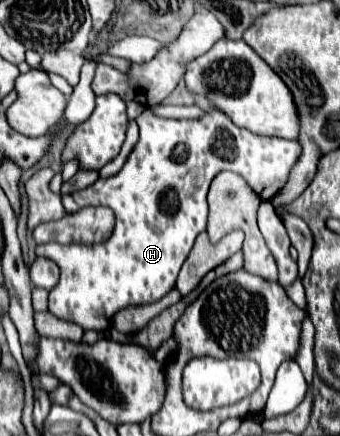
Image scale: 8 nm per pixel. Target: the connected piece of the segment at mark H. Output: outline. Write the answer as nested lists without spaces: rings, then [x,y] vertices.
[[[145,108],[139,118],[139,142],[129,154],[121,172],[111,178],[97,180],[93,186],[63,196],[63,208],[67,214],[81,210],[83,206],[109,206],[117,216],[115,230],[107,242],[101,246],[83,246],[83,244],[39,244],[35,248],[37,256],[53,260],[61,268],[59,284],[49,292],[49,312],[61,320],[79,324],[83,330],[107,332],[111,328],[113,316],[125,306],[153,304],[161,300],[169,290],[175,288],[177,274],[187,260],[187,254],[197,238],[207,226],[207,190],[215,174],[231,170],[241,174],[247,184],[263,200],[269,200],[283,182],[295,158],[299,158],[299,144],[285,138],[259,138],[249,130],[235,126],[219,110],[209,110],[199,120],[173,120],[159,118],[149,108]]]

